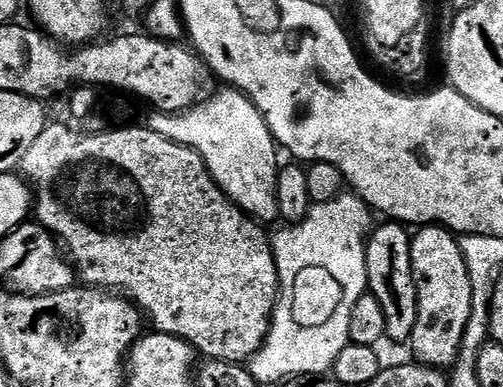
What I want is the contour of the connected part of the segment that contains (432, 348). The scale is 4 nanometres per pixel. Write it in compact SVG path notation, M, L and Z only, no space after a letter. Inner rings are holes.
M424 226L411 237L410 262L418 298L418 314L410 347L417 361L431 368L451 369L459 358L459 347L471 316L470 273L459 239L447 228Z

